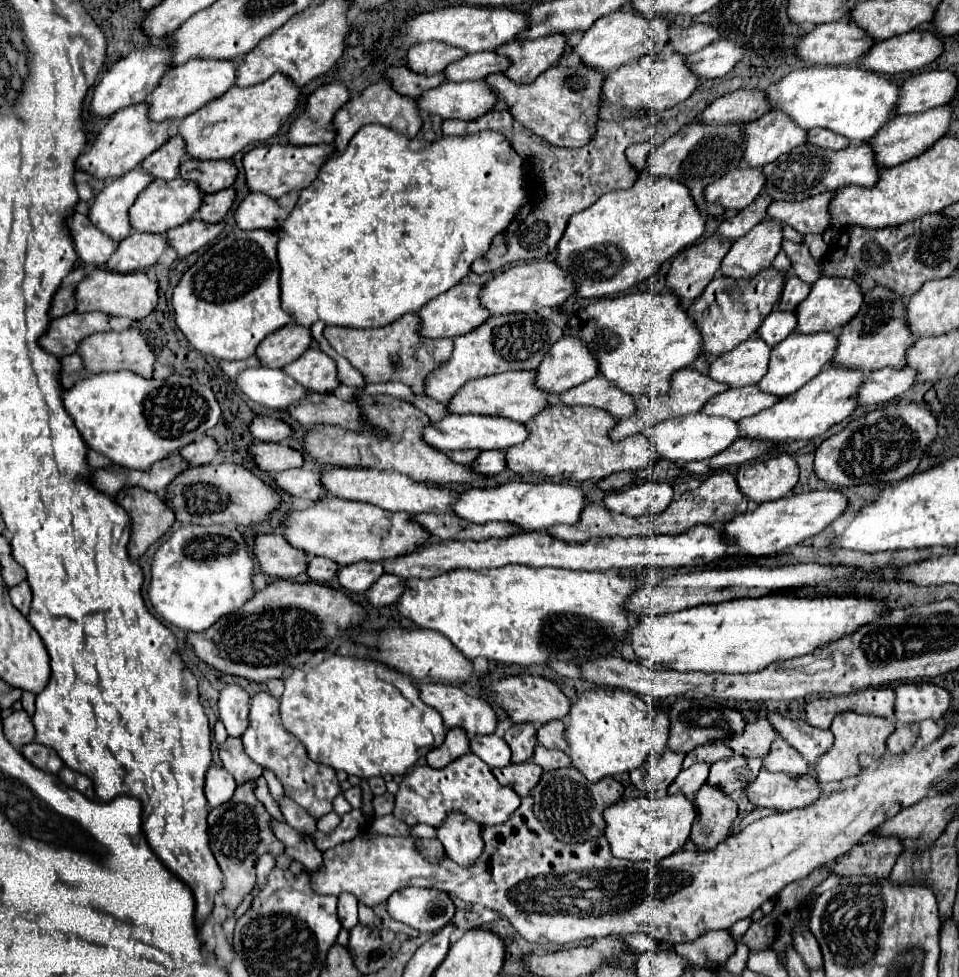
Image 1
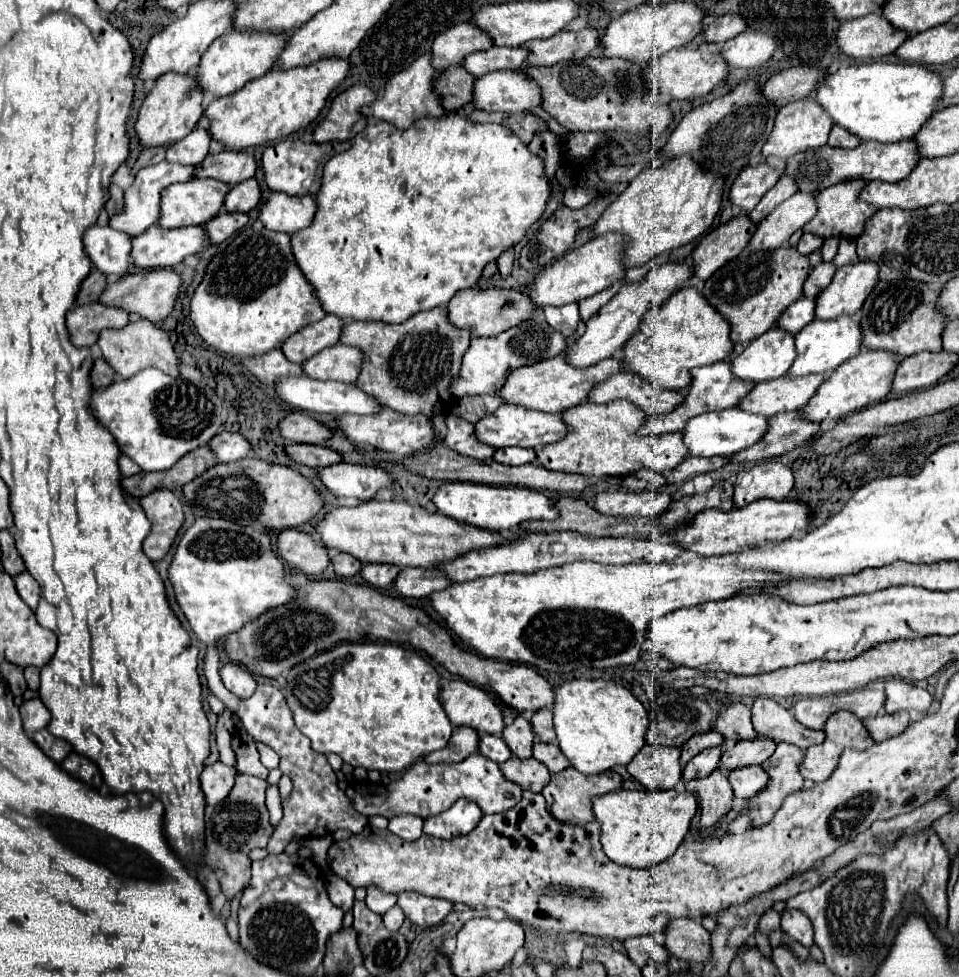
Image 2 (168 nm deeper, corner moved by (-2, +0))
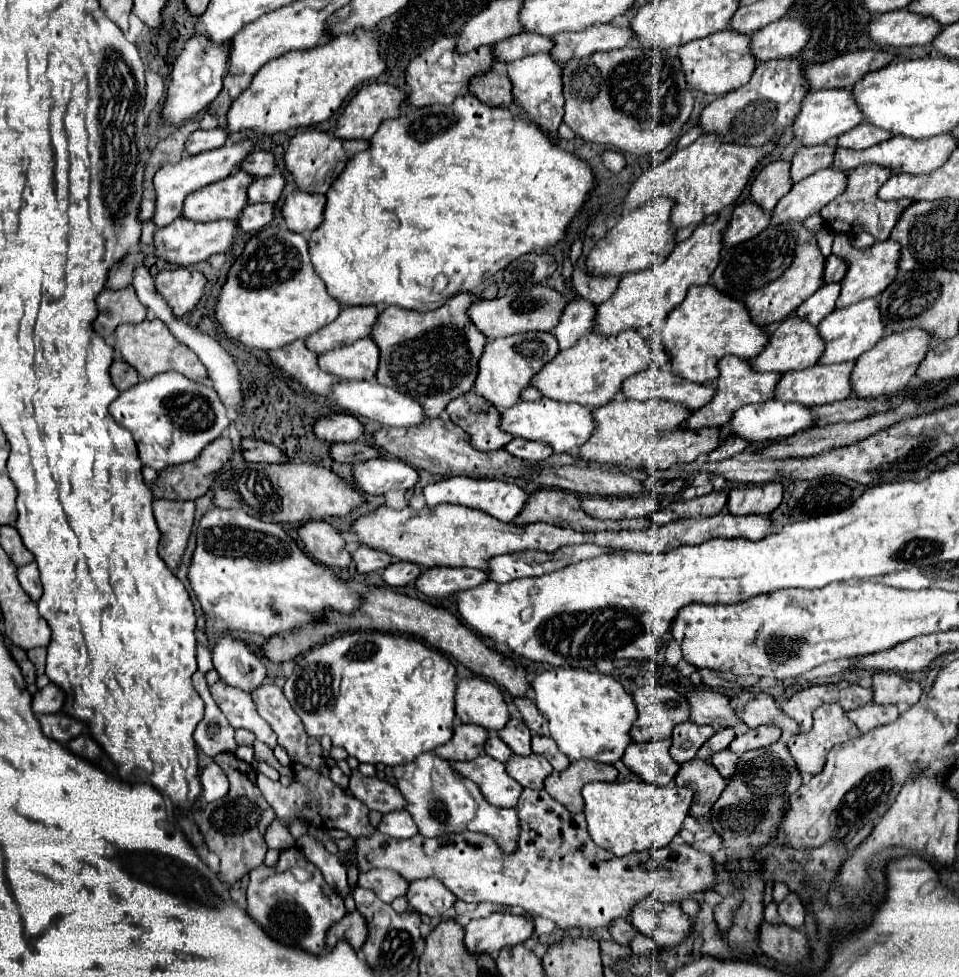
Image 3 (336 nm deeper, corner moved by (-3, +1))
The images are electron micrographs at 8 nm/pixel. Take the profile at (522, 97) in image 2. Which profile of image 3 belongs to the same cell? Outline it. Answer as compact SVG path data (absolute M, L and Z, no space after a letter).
M536 53L508 63L508 77L514 85L516 105L522 107L532 117L532 121L538 127L542 127L552 139L556 139L556 129L562 123L562 115L564 115L562 71L564 65L560 61L552 61L550 53Z

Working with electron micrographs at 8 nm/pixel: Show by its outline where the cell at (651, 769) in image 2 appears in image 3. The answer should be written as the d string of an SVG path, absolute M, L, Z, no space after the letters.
M646 741L646 743L630 743L622 757L622 763L636 773L642 781L652 785L668 785L680 769L676 761L672 761L668 753L670 741Z

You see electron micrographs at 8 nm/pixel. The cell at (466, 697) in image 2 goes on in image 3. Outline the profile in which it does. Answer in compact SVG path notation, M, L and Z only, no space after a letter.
M474 675L462 679L456 687L456 715L462 723L476 723L488 731L500 731L508 721L508 705L502 691L494 683Z

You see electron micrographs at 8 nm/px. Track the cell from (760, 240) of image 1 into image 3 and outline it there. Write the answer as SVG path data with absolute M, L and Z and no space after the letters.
M824 167L804 177L790 189L788 195L780 199L774 209L774 223L784 221L804 221L812 213L818 213L824 205L844 193L848 183L848 173L836 167Z

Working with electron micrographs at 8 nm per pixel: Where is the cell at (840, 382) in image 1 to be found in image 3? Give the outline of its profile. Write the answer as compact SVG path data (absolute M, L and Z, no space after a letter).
M906 329L902 333L888 333L874 345L868 353L856 359L856 367L852 371L852 395L854 397L880 397L880 393L896 393L896 389L906 389L912 377L916 375L920 363L924 361L926 353L934 347L934 337L924 329Z

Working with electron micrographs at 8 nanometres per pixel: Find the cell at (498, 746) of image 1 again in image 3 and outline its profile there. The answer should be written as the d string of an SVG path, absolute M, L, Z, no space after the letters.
M492 731L490 733L490 739L486 741L486 745L484 745L484 751L490 755L490 757L494 757L494 759L498 759L498 761L502 761L502 763L506 763L508 759L510 759L510 755L512 755L512 751L510 751L510 747Z

